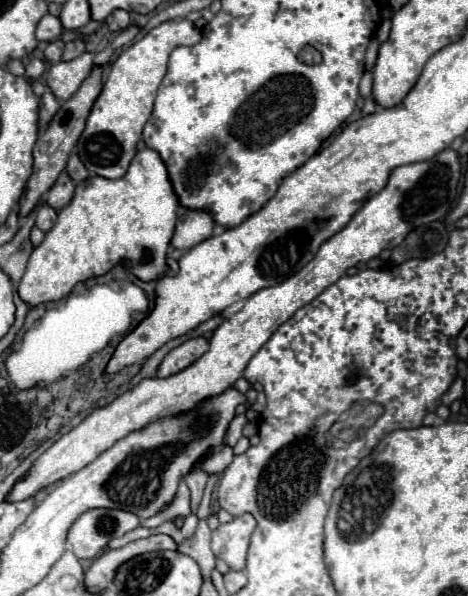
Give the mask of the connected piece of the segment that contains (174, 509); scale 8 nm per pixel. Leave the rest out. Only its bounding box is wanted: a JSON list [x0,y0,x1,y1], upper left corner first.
[141,478,191,528]

